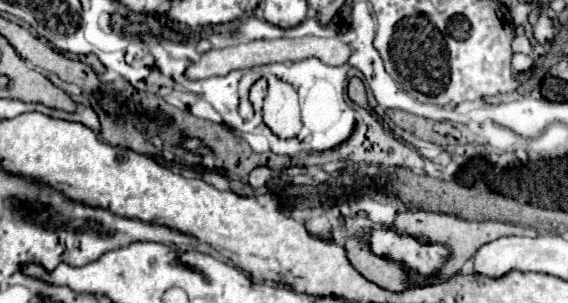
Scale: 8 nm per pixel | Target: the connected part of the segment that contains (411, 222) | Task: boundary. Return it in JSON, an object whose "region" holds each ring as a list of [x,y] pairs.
{"region":[[[408,210],[408,212],[398,212],[398,218],[394,222],[394,226],[400,232],[408,232],[414,236],[420,236],[424,240],[432,240],[432,242],[442,242],[448,244],[452,248],[452,260],[448,260],[448,264],[438,272],[436,278],[430,278],[426,282],[440,282],[446,280],[448,276],[454,276],[464,262],[476,254],[476,250],[500,236],[536,236],[536,230],[532,228],[524,228],[524,226],[514,226],[514,224],[502,224],[502,222],[470,222],[470,220],[462,220],[458,216],[452,214],[440,214],[440,212],[424,212],[424,210]]]}

